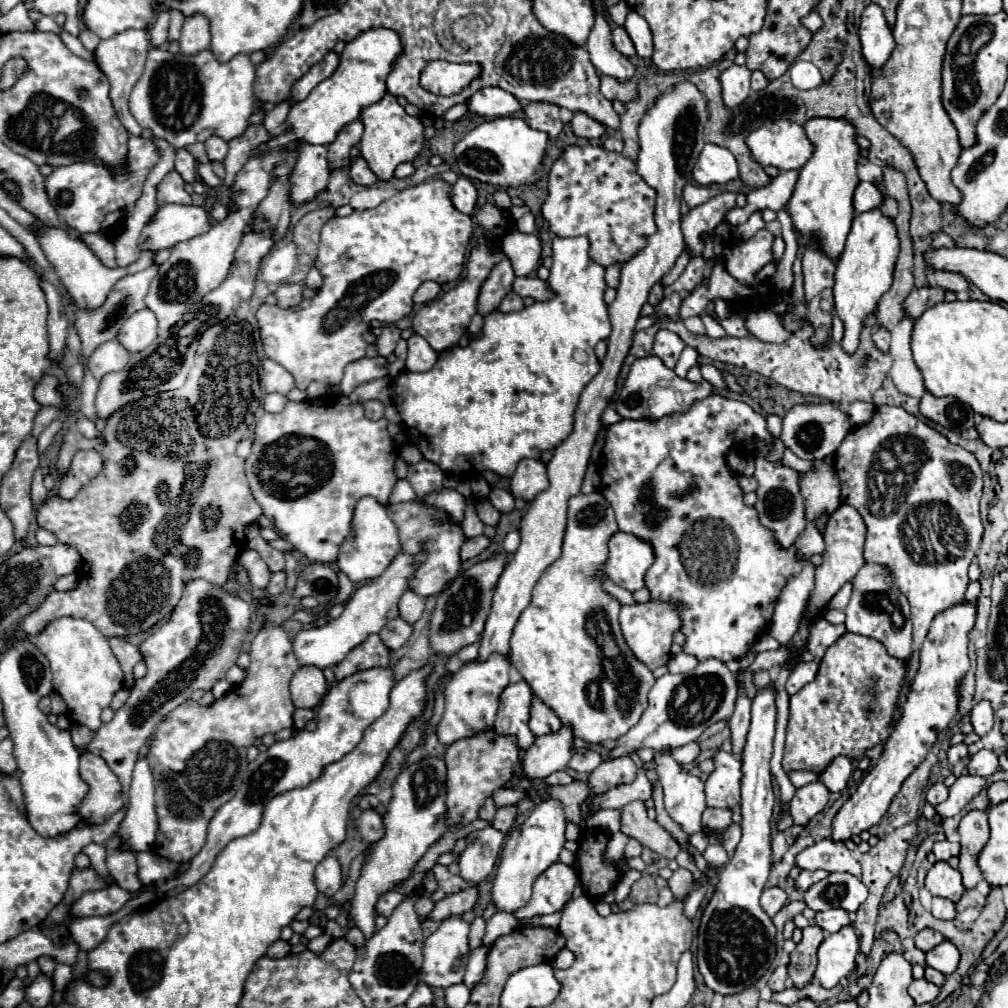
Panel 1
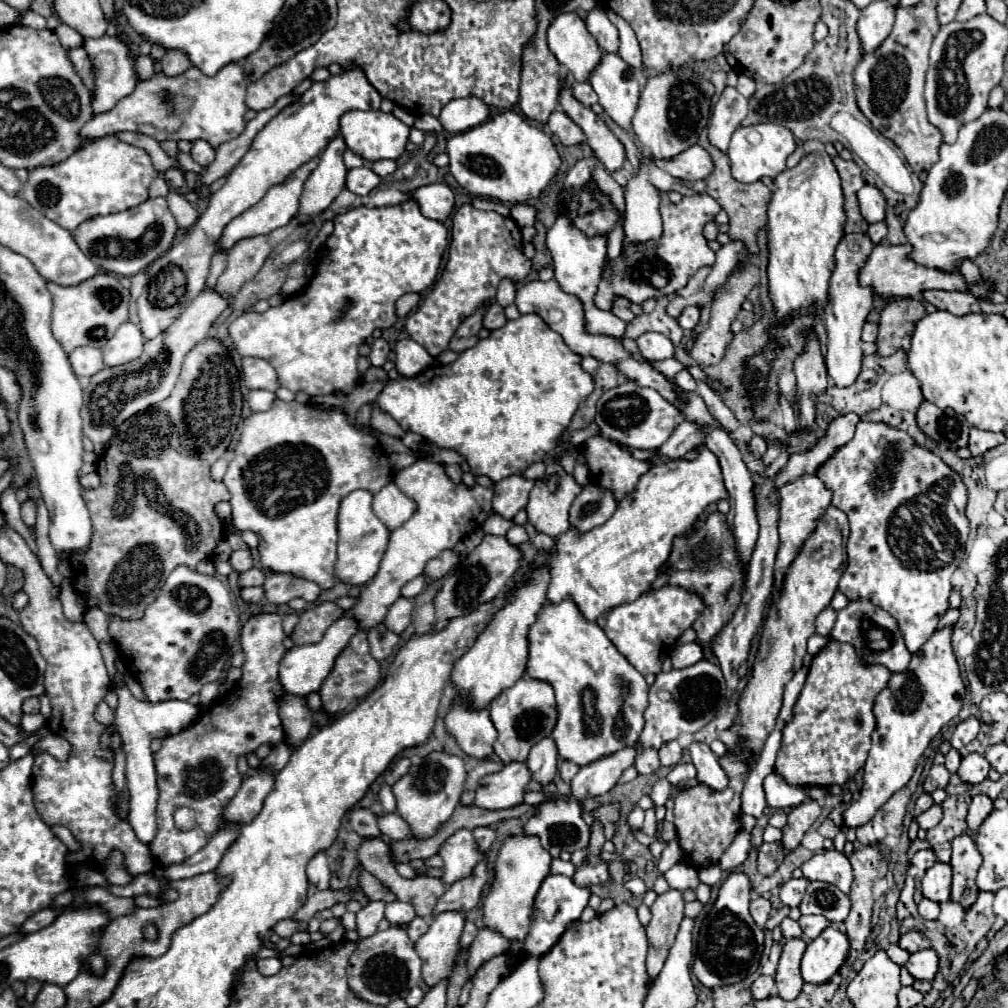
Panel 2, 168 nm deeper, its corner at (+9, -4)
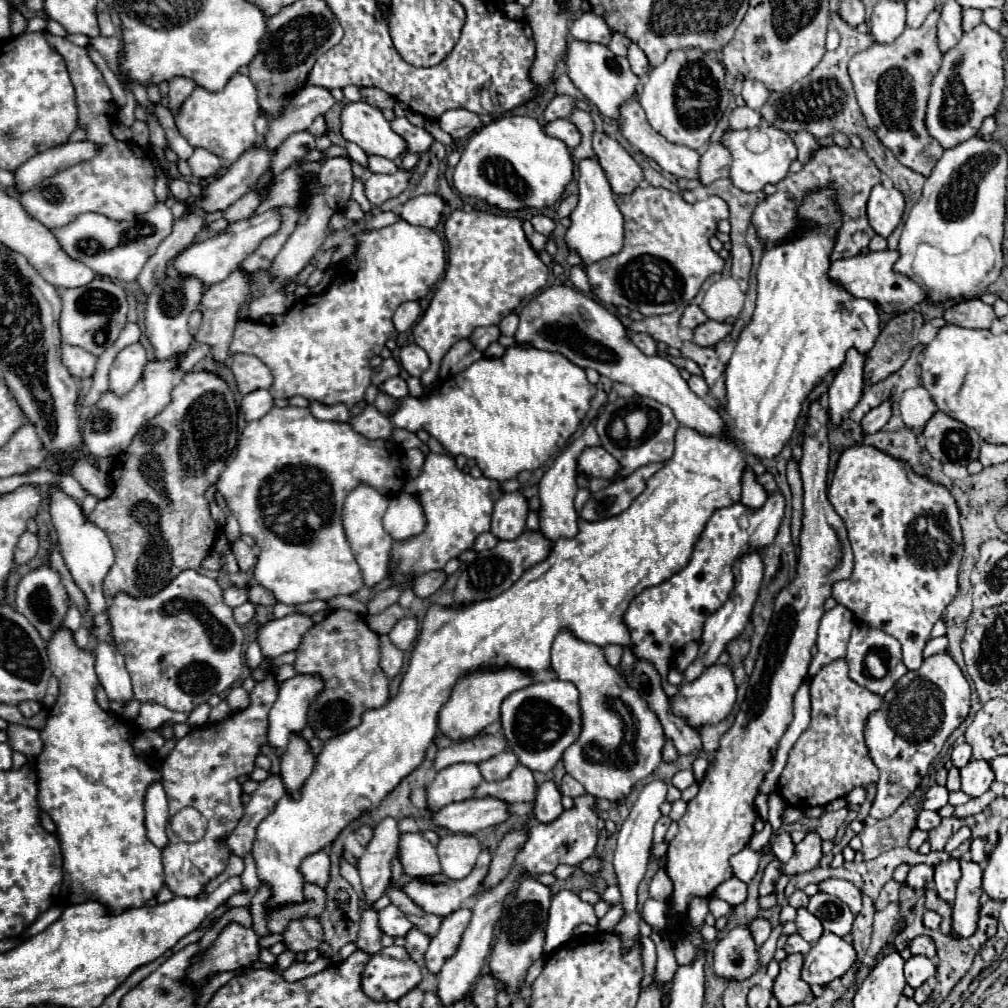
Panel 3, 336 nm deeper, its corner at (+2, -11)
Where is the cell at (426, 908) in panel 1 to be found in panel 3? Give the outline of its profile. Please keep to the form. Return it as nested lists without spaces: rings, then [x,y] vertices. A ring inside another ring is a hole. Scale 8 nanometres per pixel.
[[[390,904],[378,912],[378,928],[384,934],[396,938],[396,936],[406,936],[406,932],[412,928],[412,924],[406,920],[406,916],[402,916],[398,906]]]

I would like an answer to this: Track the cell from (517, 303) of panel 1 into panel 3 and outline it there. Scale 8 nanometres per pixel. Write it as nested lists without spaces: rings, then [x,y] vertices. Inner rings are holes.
[[[488,326],[488,328],[476,328],[470,334],[470,342],[474,344],[474,348],[478,348],[478,352],[484,352],[492,342],[496,342],[500,338],[500,330],[496,326]]]

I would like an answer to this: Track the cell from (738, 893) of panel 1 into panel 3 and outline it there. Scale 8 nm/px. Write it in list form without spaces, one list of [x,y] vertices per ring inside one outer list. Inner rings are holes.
[[[746,926],[730,930],[714,950],[714,972],[722,978],[746,980],[758,970],[758,948]]]

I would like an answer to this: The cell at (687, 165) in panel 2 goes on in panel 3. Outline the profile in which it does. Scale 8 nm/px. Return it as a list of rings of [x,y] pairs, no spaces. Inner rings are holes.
[[[638,98],[622,104],[620,112],[622,112],[622,122],[620,122],[622,134],[624,134],[624,138],[632,146],[636,146],[642,154],[646,154],[648,158],[652,158],[654,162],[658,162],[662,170],[666,170],[666,172],[670,172],[670,174],[674,174],[678,178],[696,178],[698,176],[698,160],[700,160],[698,152],[692,150],[692,148],[688,148],[688,146],[670,144],[664,136],[660,136],[658,132],[654,132],[654,128],[650,128],[650,124],[646,120],[646,114],[644,114]]]

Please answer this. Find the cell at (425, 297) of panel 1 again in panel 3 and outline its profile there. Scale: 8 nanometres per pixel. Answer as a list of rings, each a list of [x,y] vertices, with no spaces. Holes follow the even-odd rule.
[[[404,302],[404,304],[400,304],[398,310],[396,310],[394,316],[392,316],[392,320],[394,320],[394,328],[396,328],[398,332],[406,332],[406,330],[410,330],[410,328],[414,326],[414,322],[418,320],[420,312],[422,312],[422,310],[420,310],[418,302]]]

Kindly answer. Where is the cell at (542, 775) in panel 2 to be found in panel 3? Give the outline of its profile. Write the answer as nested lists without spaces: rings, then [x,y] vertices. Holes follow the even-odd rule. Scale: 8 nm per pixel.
[[[544,782],[538,788],[536,802],[534,802],[534,816],[540,824],[550,824],[550,820],[556,820],[564,812],[560,798],[562,794],[558,792],[554,782]]]

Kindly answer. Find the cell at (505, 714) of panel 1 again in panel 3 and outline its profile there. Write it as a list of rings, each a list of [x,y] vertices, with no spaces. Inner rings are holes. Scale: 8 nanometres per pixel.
[[[556,678],[550,682],[534,682],[510,694],[502,704],[502,728],[520,764],[538,772],[552,770],[562,760],[564,750],[574,744],[582,732],[578,688]]]

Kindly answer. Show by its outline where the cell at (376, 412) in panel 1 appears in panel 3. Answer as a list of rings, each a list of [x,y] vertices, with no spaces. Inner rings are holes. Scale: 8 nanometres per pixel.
[[[366,406],[362,414],[350,418],[348,422],[358,434],[366,438],[390,438],[392,436],[392,422],[386,414],[378,412],[374,406]]]

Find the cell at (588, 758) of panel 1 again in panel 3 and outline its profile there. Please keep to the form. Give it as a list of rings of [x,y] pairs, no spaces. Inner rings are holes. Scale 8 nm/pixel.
[[[564,774],[562,784],[560,784],[560,792],[564,796],[572,796],[572,798],[578,798],[578,796],[586,794],[586,790],[582,788],[582,784],[578,784],[578,780],[574,780],[570,774]]]

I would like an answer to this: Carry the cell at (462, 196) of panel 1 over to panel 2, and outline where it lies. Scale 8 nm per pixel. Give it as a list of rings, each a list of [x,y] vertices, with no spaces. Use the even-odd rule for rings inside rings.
[[[445,183],[423,185],[415,189],[411,197],[419,203],[425,217],[437,219],[437,221],[445,221],[451,215],[453,205],[455,205],[455,195]]]

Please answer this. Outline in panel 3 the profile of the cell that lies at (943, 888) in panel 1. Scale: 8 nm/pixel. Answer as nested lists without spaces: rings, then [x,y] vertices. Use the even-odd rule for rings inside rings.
[[[956,858],[934,866],[936,892],[938,892],[938,896],[940,896],[942,900],[946,900],[948,904],[954,902],[954,892],[956,892],[958,880],[960,880],[960,862],[958,862]]]

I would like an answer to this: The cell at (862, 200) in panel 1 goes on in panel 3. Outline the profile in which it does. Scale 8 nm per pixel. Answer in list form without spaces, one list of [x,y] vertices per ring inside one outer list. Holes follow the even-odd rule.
[[[876,184],[868,198],[868,222],[876,234],[888,238],[900,224],[904,212],[904,194],[898,188]]]

